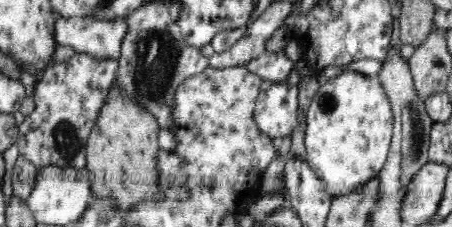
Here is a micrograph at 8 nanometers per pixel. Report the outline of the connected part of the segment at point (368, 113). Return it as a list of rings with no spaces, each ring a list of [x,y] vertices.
[[[347,72],[321,84],[308,107],[305,124],[304,144],[307,163],[317,178],[324,181],[329,194],[334,197],[351,194],[381,172],[393,134],[393,111],[388,94],[378,76]]]

